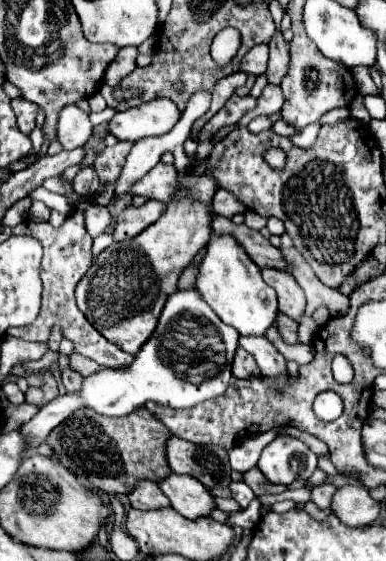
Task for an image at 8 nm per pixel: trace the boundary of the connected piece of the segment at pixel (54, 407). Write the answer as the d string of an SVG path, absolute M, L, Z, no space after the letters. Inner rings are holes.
M179 290L175 294L169 296L169 302L165 304L165 310L161 312L161 318L159 318L159 324L157 324L157 330L153 332L153 336L149 338L149 342L137 352L135 356L135 362L123 370L99 370L97 374L93 376L87 376L83 380L83 386L79 392L75 394L65 394L65 396L59 396L55 398L53 402L49 402L47 406L43 406L27 424L21 426L21 432L25 434L29 446L27 446L27 452L33 452L47 436L49 432L59 426L67 416L71 416L75 410L79 408L91 408L103 416L127 416L131 414L135 408L143 406L147 400L153 400L153 402L161 402L161 404L169 404L171 408L189 408L189 406L195 406L199 402L205 402L209 400L211 396L219 396L225 392L227 384L229 384L229 378L231 378L231 362L233 362L233 356L235 356L235 350L237 350L237 330L233 328L227 328L219 318L217 314L213 314L213 310L205 304L205 300L197 294L197 290ZM213 370L215 374L201 380L199 384L193 384L191 378L193 376L201 376L205 372Z

